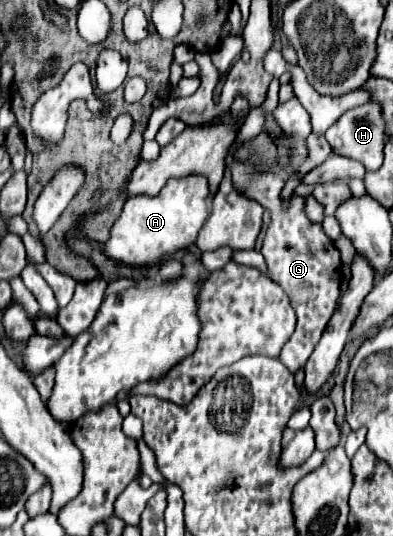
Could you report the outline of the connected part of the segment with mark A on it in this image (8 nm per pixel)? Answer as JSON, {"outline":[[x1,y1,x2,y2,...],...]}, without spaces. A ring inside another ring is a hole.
{"outline":[[189,175,183,179,171,179,161,195,157,197,133,197,123,205,119,219,111,227,109,241,103,243,101,251,107,259,127,265,143,267,157,263,173,253,187,249,195,243,199,229,209,217,207,207,209,185,203,175]]}

